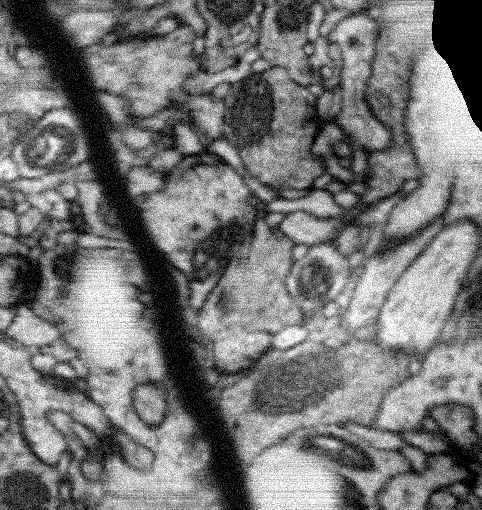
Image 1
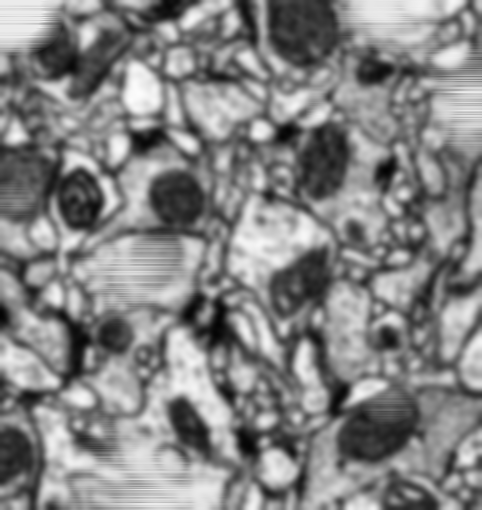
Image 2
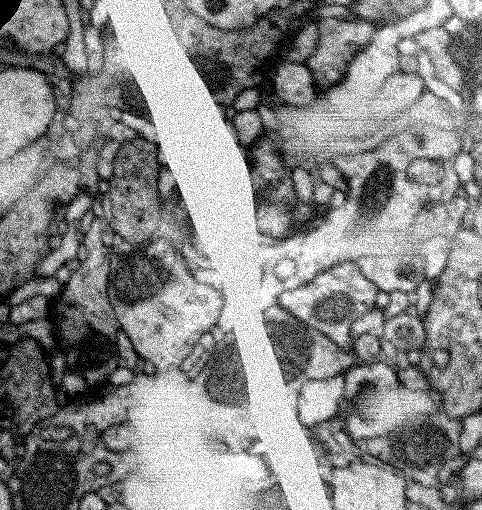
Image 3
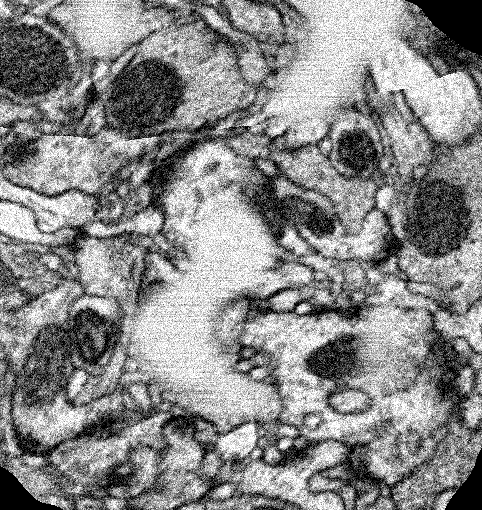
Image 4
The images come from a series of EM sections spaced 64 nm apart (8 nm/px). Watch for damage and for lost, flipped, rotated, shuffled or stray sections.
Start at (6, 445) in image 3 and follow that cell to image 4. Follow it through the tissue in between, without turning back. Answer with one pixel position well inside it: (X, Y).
(62, 13)

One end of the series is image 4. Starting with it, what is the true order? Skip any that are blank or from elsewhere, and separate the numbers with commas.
4, 1, 2, 3

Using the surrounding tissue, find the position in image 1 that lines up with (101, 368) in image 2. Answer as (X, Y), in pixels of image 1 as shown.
(56, 300)

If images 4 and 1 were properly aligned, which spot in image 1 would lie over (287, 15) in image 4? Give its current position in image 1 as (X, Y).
(399, 149)

